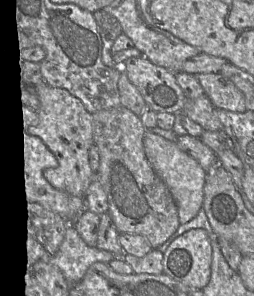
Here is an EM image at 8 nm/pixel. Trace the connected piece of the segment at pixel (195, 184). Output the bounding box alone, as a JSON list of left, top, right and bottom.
[143,131,206,224]

